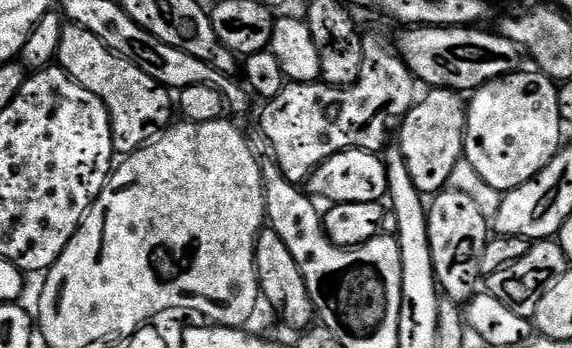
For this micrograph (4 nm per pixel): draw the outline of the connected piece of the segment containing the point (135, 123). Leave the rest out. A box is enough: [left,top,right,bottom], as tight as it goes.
[56,25,173,156]

